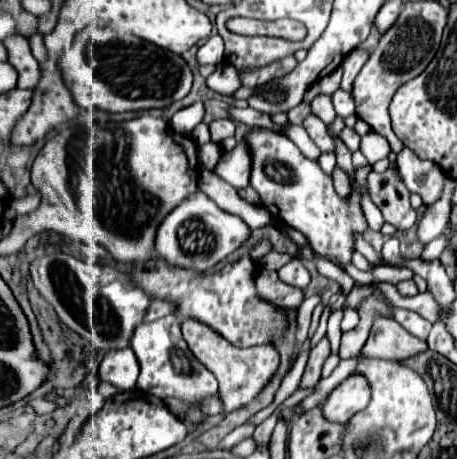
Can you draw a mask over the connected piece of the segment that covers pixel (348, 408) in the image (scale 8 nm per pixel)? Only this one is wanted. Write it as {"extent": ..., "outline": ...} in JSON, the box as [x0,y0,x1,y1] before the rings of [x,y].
{"extent":[322,376,370,424],"outline":[[[348,376],[340,386],[336,386],[322,404],[322,416],[328,422],[344,424],[352,414],[364,410],[370,402],[370,386],[362,376]]]}

